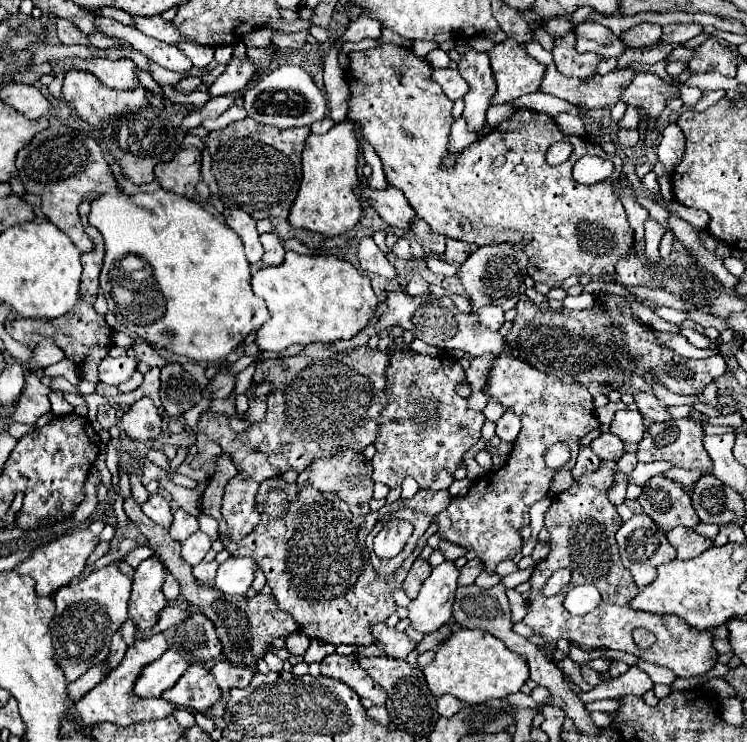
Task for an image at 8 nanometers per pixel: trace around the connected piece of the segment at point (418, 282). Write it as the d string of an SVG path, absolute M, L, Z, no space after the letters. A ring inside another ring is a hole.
M413 276L413 280L409 282L409 286L405 288L405 294L409 296L417 296L417 294L427 294L429 292L429 282L423 280L421 276Z

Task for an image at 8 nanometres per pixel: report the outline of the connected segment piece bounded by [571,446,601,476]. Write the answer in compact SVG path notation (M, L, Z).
M581 446L579 448L579 456L577 456L577 462L573 466L573 476L581 476L585 472L593 472L593 468L599 464L599 456L591 450L591 446Z

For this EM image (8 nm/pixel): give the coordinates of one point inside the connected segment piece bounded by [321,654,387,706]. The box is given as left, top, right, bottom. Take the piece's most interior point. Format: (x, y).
(344, 669)

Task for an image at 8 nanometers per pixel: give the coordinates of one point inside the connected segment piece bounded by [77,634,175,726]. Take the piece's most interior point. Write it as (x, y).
(114, 701)

